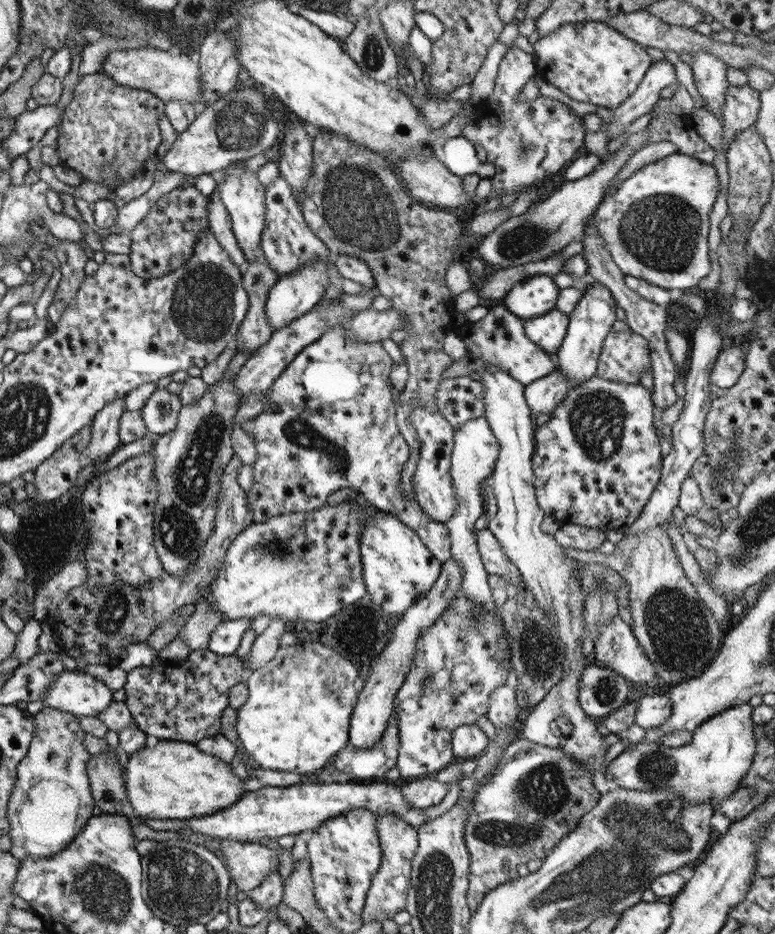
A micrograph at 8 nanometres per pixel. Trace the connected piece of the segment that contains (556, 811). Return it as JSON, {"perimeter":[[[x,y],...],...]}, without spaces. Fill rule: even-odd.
{"perimeter":[[[517,738],[502,750],[492,771],[485,775],[472,792],[472,807],[463,827],[463,842],[469,857],[466,904],[475,912],[483,896],[493,888],[517,880],[517,866],[528,860],[543,860],[552,848],[572,829],[581,815],[589,812],[599,800],[600,794],[593,788],[590,774],[584,764],[567,756],[561,749],[541,746],[523,738]]]}

